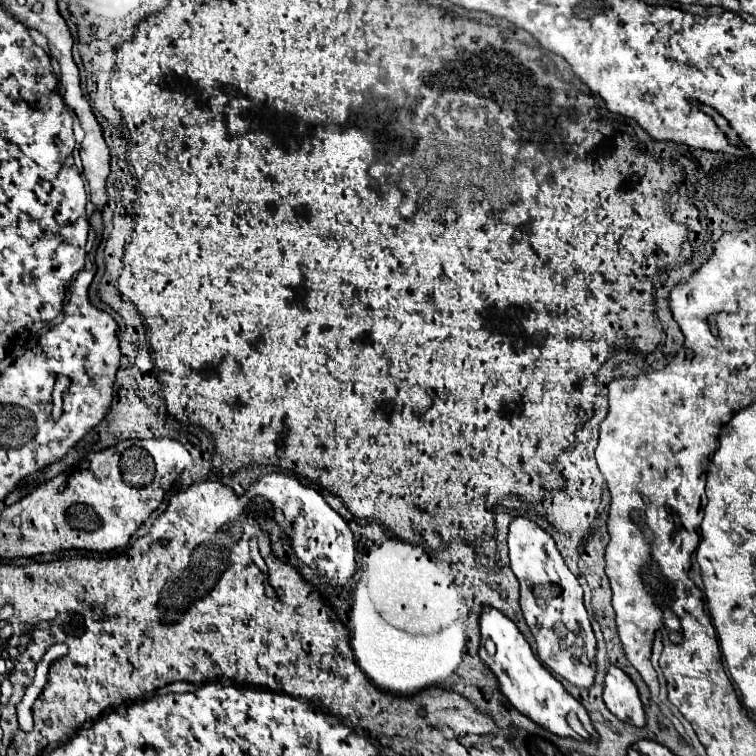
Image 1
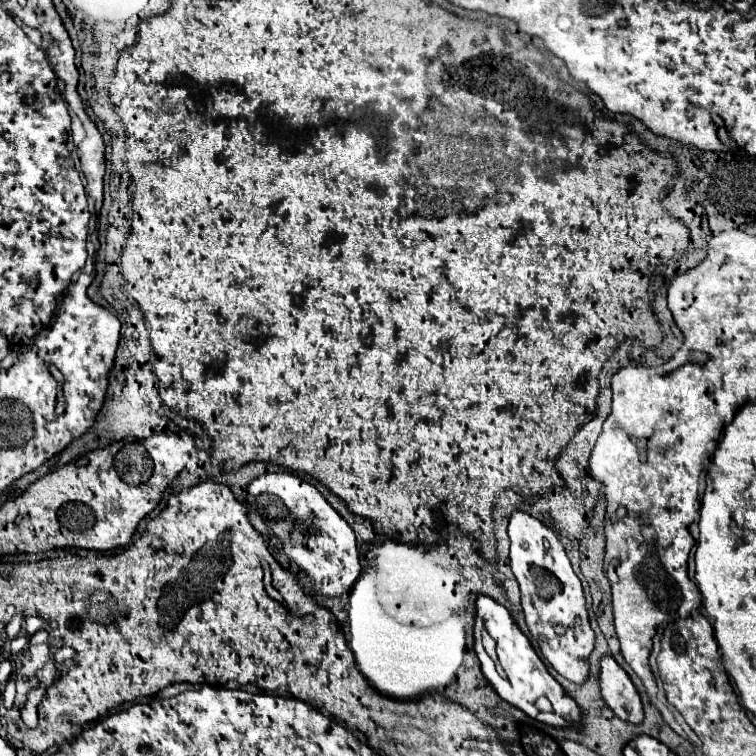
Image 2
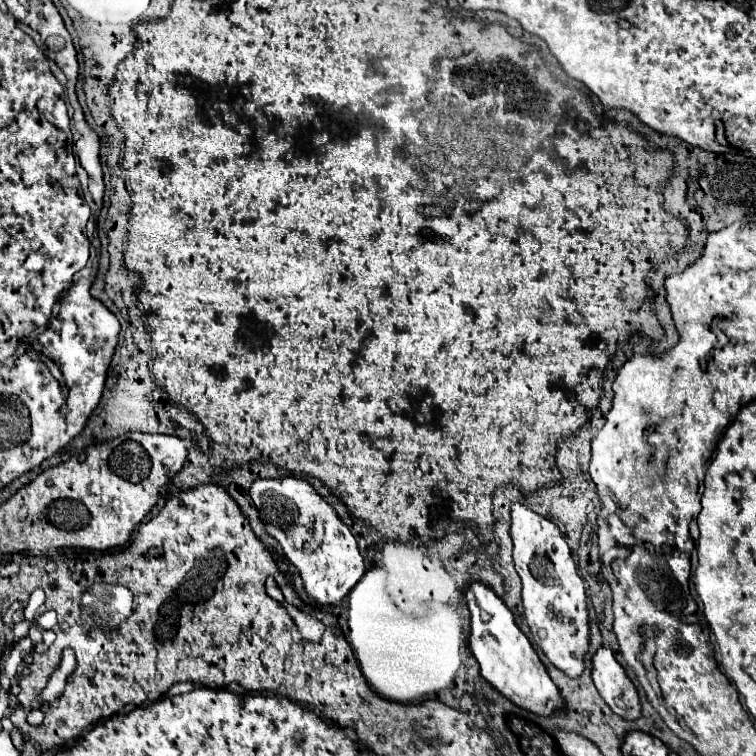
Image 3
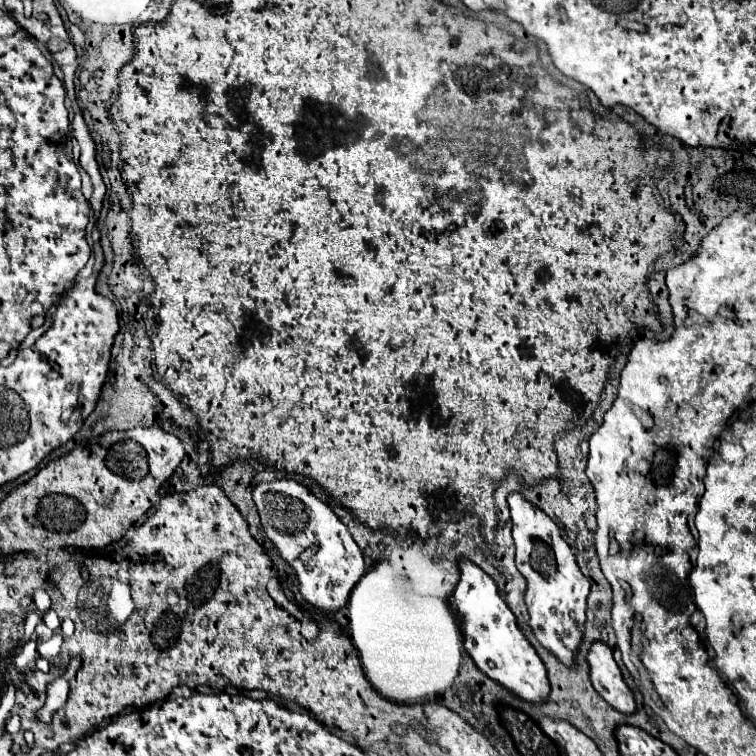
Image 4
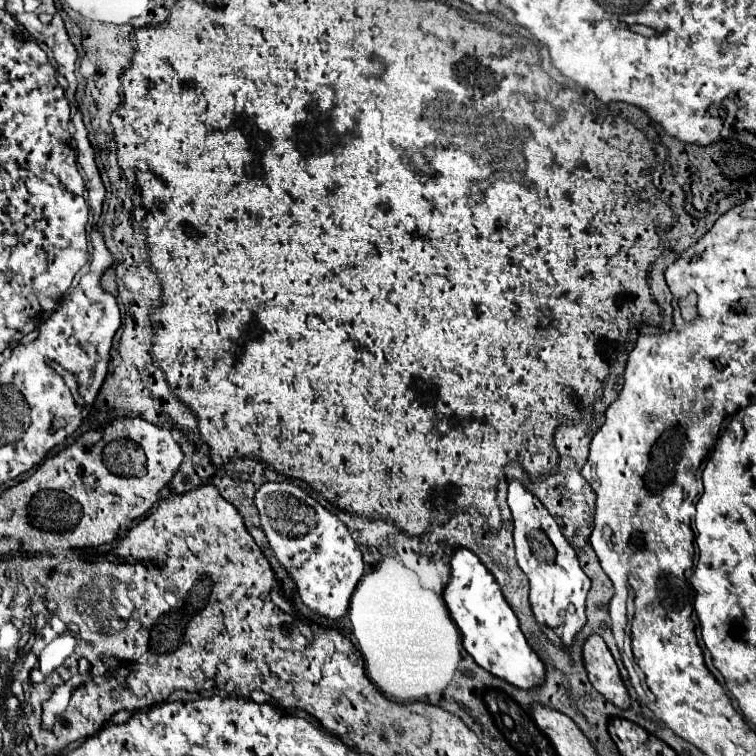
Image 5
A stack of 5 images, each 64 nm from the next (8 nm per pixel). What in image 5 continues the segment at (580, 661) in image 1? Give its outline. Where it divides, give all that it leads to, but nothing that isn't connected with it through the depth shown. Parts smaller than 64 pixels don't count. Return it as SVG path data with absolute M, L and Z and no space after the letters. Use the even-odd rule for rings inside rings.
M510 480L508 486L508 506L514 518L514 544L516 544L516 560L520 570L530 580L530 604L534 616L542 628L556 630L560 626L560 614L564 612L566 622L560 636L550 636L554 644L570 646L580 628L586 624L584 602L590 590L590 580L578 564L574 548L564 538L558 522L550 516L544 504L528 492L520 480Z

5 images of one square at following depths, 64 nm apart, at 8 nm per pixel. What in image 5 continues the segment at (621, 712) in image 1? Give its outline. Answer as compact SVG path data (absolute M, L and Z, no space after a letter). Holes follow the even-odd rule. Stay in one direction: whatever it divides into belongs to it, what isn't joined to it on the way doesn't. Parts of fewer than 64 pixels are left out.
M592 634L584 642L582 658L584 658L584 668L588 672L592 686L618 708L628 708L630 696L622 684L618 666L614 662L606 642L598 634Z

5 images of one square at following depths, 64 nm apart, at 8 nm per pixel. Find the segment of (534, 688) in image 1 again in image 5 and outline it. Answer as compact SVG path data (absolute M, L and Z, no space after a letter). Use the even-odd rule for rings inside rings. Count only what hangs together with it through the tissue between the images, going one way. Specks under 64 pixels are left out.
M456 548L450 560L450 580L444 588L444 600L450 610L450 618L462 632L466 652L488 672L500 676L502 680L518 686L518 688L534 688L542 684L544 678L544 664L528 646L518 618L504 600L498 582L480 562L480 558L466 550Z

